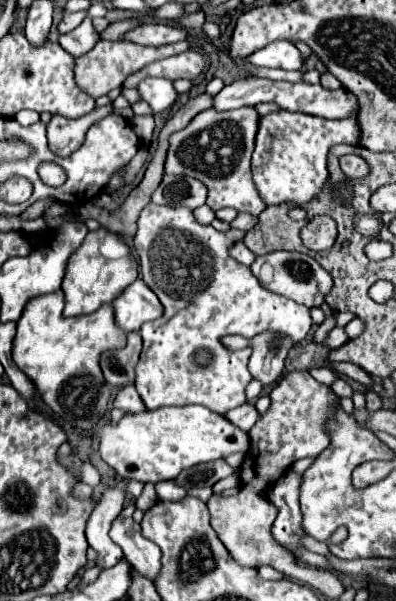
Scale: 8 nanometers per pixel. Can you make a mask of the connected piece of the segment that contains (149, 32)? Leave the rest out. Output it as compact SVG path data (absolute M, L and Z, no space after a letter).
M142 23L122 35L122 41L130 41L144 47L160 47L186 39L186 31L168 23Z

